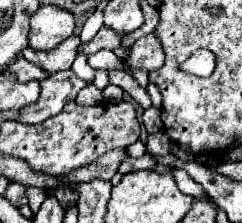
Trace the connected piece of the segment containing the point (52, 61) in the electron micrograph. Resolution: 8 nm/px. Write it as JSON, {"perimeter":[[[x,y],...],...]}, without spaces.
{"perimeter":[[[70,35],[64,43],[60,43],[60,47],[54,47],[52,51],[36,51],[32,47],[24,47],[22,55],[30,63],[36,63],[38,67],[42,67],[44,71],[56,73],[56,71],[70,69],[72,61],[76,59],[78,45],[80,45],[80,37],[78,35]]]}

